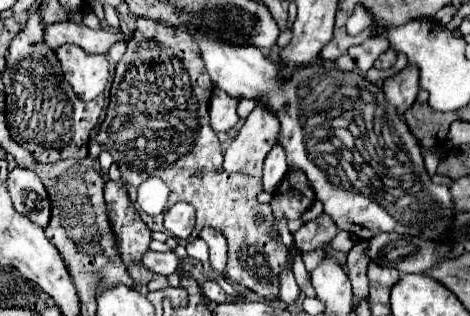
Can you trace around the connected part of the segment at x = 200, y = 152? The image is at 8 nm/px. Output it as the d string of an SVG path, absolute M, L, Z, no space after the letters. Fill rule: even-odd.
M138 18L136 32L128 42L128 50L116 66L110 106L96 140L100 142L102 150L110 152L114 162L120 166L122 180L130 186L132 202L136 202L136 188L140 182L152 176L164 180L170 188L168 208L178 200L186 200L196 208L194 230L212 226L228 238L228 264L224 268L224 276L268 300L278 300L278 272L286 264L286 248L282 242L278 244L268 238L272 210L256 202L256 194L262 190L262 184L240 174L228 174L222 168L222 146L216 132L210 128L208 116L212 88L214 84L202 64L198 46L186 30L170 28L156 20Z

